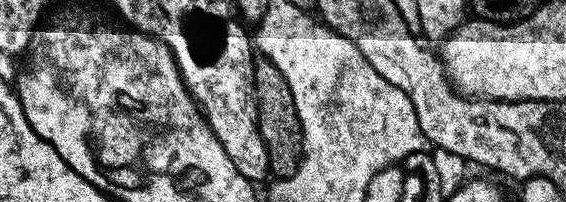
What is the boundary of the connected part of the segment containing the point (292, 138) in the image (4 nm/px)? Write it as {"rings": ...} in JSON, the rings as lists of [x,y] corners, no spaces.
{"rings":[[[257,58],[252,64],[252,94],[256,97],[256,120],[266,145],[269,172],[277,179],[289,179],[300,167],[303,153],[302,125],[294,107],[293,94],[282,73],[269,59]]]}

